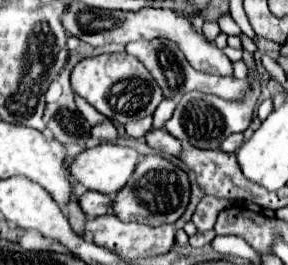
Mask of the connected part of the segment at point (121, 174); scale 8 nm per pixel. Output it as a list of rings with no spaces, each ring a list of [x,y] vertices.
[[[105,142],[79,152],[69,164],[69,174],[87,190],[113,196],[127,184],[137,162],[137,150]]]

